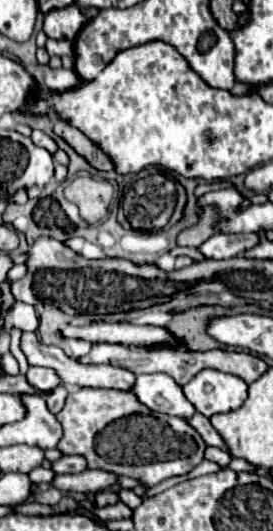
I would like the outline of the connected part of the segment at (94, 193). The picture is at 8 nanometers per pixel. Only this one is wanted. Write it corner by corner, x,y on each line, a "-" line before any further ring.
76,177
66,189
64,197
80,209
80,217
90,225
98,225
106,215
114,197
114,187
106,179

